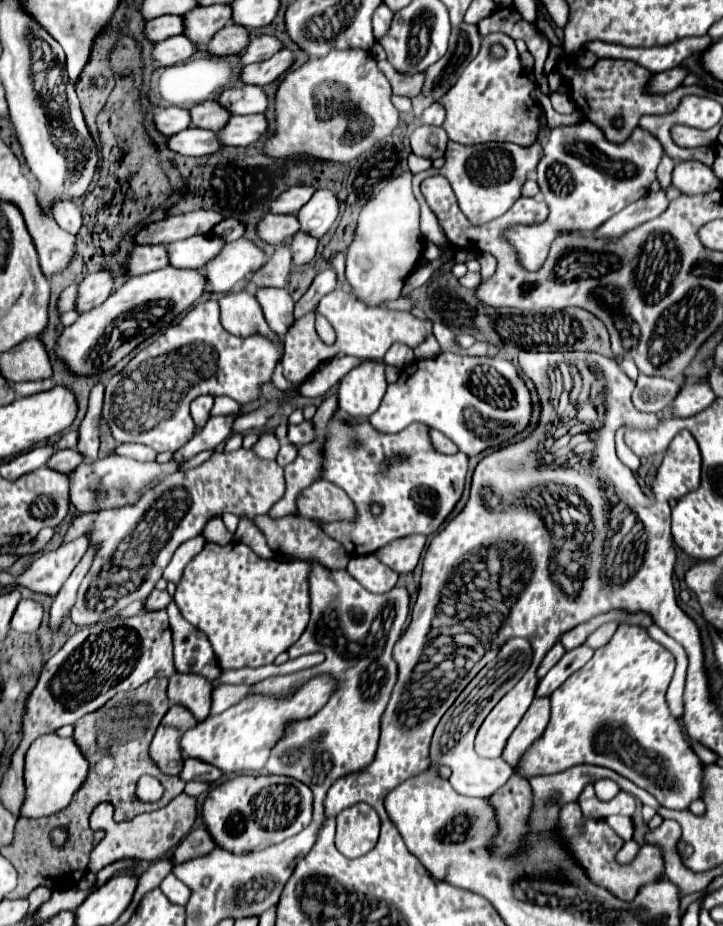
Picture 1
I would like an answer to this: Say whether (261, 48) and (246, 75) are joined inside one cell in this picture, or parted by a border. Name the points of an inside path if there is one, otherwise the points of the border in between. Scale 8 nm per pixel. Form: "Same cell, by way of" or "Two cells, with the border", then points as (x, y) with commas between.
Two cells, with the border (240, 67), (266, 61), (266, 59), (270, 59), (270, 57), (273, 57), (285, 47)

